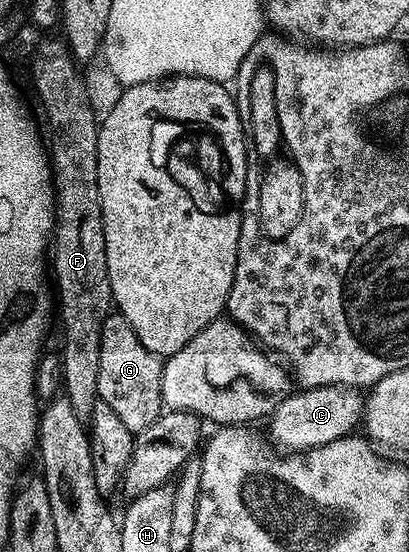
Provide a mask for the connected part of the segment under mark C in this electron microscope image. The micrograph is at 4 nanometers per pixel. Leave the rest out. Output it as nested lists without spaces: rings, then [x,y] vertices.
[[[330,385],[298,392],[298,395],[297,392],[290,393],[286,399],[282,399],[272,415],[268,416],[268,438],[274,448],[285,453],[309,451],[312,447],[322,447],[358,430],[365,413],[365,399],[358,388]]]

